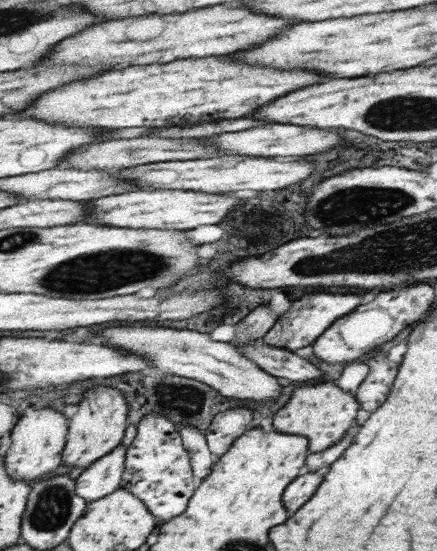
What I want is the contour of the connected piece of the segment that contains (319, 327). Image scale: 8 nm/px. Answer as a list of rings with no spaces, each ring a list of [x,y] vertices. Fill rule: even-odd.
[[[308,294],[293,302],[292,308],[286,314],[283,314],[276,324],[268,331],[268,334],[263,338],[264,342],[268,342],[270,346],[278,346],[286,350],[300,350],[306,348],[310,344],[314,344],[318,336],[322,336],[327,332],[328,328],[335,324],[338,318],[350,314],[352,310],[356,310],[364,302],[370,298],[362,298],[358,294]]]

